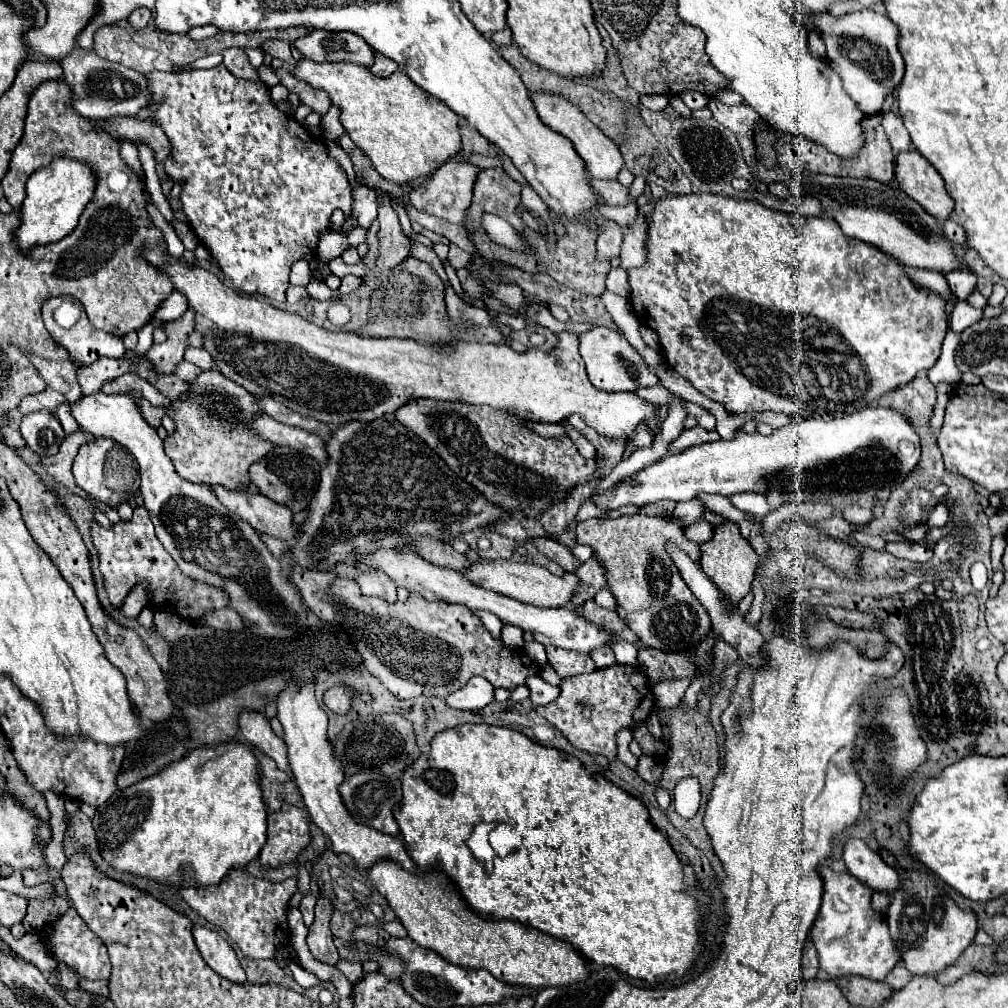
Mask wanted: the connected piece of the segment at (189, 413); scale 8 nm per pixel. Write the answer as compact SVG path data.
M217 370L203 372L195 382L191 382L189 400L173 402L171 410L155 408L145 398L137 400L137 404L141 408L141 414L145 414L145 420L149 424L153 424L155 428L161 426L161 418L163 416L171 416L173 418L173 422L177 424L177 430L175 430L175 434L165 438L165 454L171 456L171 462L173 462L177 474L181 474L189 482L197 482L197 484L225 484L225 486L229 486L229 490L245 490L245 486L249 484L249 474L247 474L249 466L255 464L257 460L261 460L269 450L273 450L273 444L261 440L257 434L253 434L253 432L249 432L245 428L245 422L253 414L261 412L255 406L253 396L247 394L245 388L233 384L231 380L225 380L225 376L221 376Z

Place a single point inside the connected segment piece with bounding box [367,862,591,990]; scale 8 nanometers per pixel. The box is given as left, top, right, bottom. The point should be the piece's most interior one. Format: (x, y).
(435, 916)

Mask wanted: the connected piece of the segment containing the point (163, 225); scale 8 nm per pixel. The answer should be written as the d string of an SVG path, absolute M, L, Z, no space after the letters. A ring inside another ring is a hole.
M147 192L147 198L149 198L149 204L147 204L147 214L149 214L149 218L153 220L153 224L155 224L155 226L163 232L163 238L165 238L165 244L167 244L169 254L171 254L171 256L181 256L181 254L185 252L185 248L183 248L181 240L175 236L173 228L165 222L165 218L161 216L161 212L155 208L155 204L153 204L153 200L151 200L151 194L149 194L149 192Z

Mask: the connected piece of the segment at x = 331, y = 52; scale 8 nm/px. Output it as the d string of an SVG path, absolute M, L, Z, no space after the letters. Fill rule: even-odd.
M311 30L305 38L293 44L305 58L313 62L351 62L359 66L373 66L375 52L361 36L351 32L323 32Z

